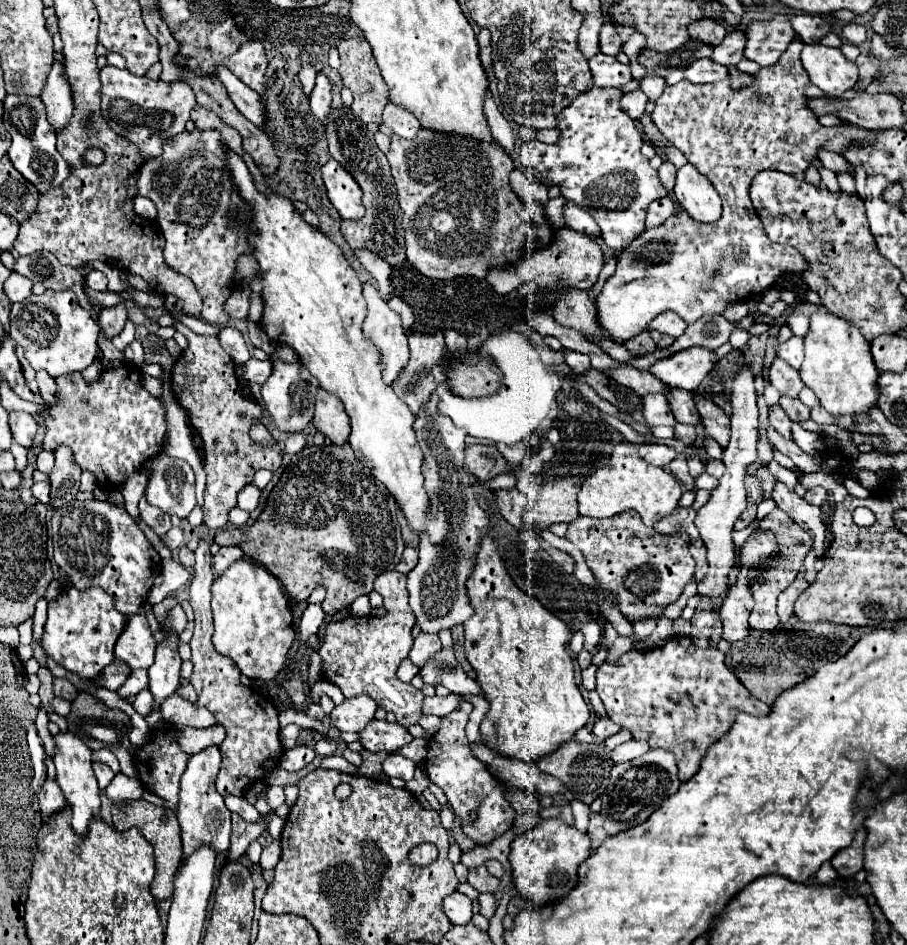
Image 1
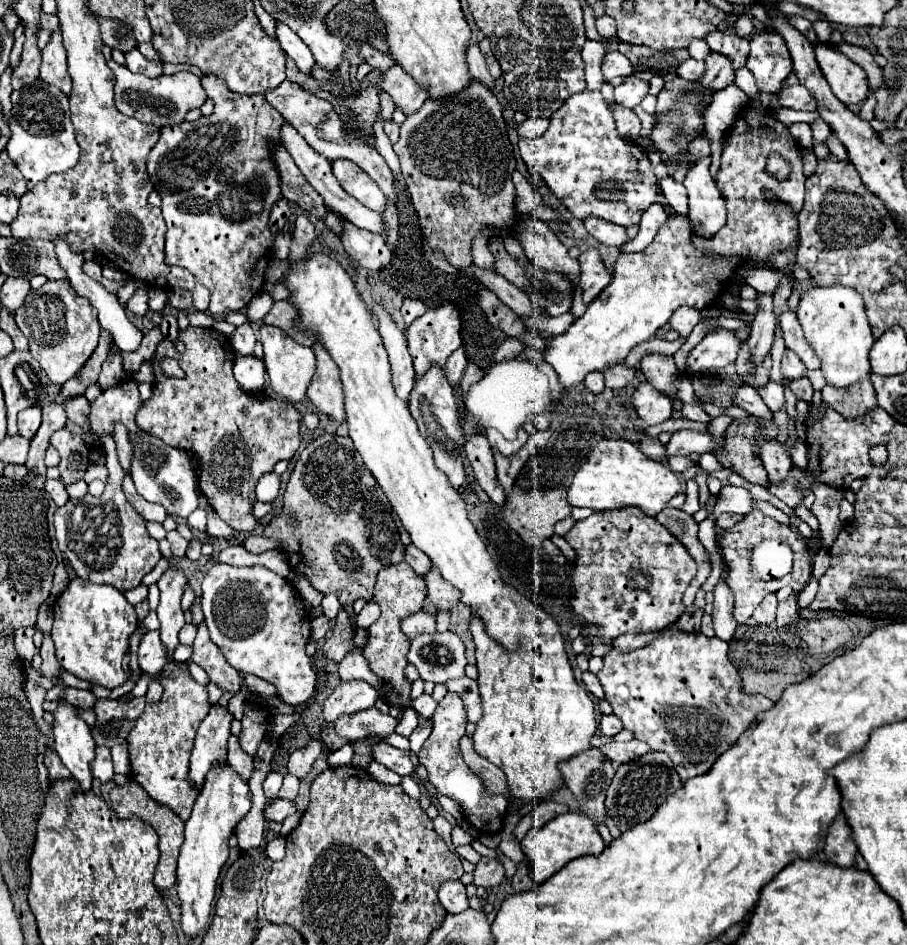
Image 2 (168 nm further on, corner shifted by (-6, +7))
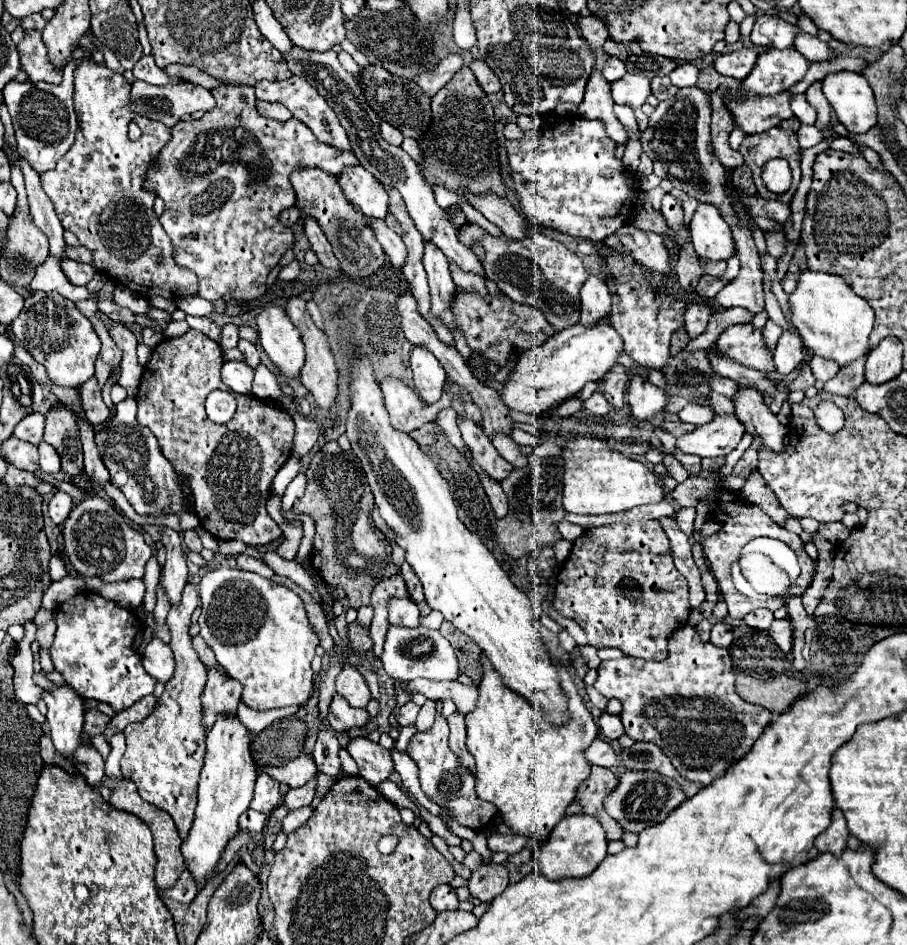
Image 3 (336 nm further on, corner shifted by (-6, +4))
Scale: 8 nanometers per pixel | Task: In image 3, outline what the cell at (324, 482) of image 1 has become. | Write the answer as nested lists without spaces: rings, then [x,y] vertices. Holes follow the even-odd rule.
[[[330,441],[314,453],[306,469],[306,479],[306,493],[296,501],[294,511],[308,515],[316,525],[314,549],[310,553],[314,571],[322,577],[328,593],[342,589],[350,607],[370,605],[372,587],[384,577],[394,575],[398,567],[390,559],[390,541],[382,537],[372,521],[374,497],[358,457],[352,451],[344,451],[336,441]]]

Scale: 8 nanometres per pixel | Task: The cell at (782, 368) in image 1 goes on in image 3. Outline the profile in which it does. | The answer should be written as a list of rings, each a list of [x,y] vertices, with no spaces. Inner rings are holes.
[[[784,331],[782,337],[778,339],[778,347],[774,353],[776,369],[782,375],[788,375],[802,361],[802,349],[804,349],[804,343],[800,341],[800,337],[796,333]]]

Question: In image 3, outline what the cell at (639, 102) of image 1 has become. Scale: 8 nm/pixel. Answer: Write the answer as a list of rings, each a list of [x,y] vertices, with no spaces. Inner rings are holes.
[[[626,73],[626,77],[612,83],[614,103],[630,105],[632,109],[636,109],[646,103],[648,95],[650,95],[650,79],[646,79],[644,75]]]

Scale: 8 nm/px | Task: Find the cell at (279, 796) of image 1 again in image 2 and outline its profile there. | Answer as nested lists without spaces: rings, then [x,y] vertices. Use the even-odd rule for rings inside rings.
[[[270,772],[268,778],[264,780],[264,794],[266,794],[266,798],[274,798],[278,794],[280,786],[282,786],[282,774]]]

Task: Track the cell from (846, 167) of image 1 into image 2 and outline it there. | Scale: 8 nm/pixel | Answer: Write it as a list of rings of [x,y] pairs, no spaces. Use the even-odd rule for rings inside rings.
[[[816,118],[816,120],[810,124],[810,128],[812,128],[812,134],[814,134],[814,140],[826,142],[826,138],[828,138],[828,134],[830,134],[830,126],[828,126],[822,118]]]

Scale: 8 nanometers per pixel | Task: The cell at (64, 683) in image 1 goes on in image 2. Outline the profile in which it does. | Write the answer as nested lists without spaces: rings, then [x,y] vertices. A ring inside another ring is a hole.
[[[66,688],[64,700],[70,702],[72,706],[80,708],[80,710],[92,710],[94,704],[96,704],[96,698],[94,698],[92,692],[88,692],[88,690],[76,690],[76,688]]]

